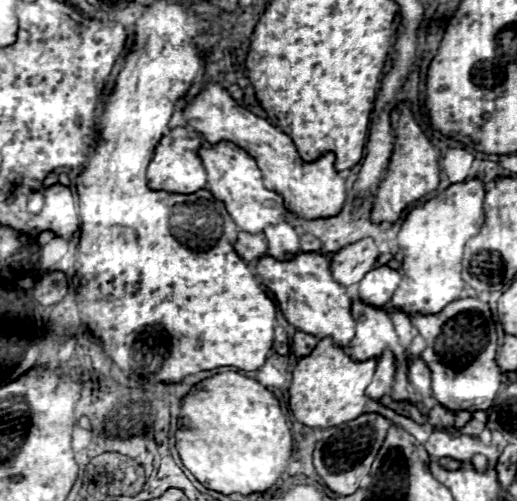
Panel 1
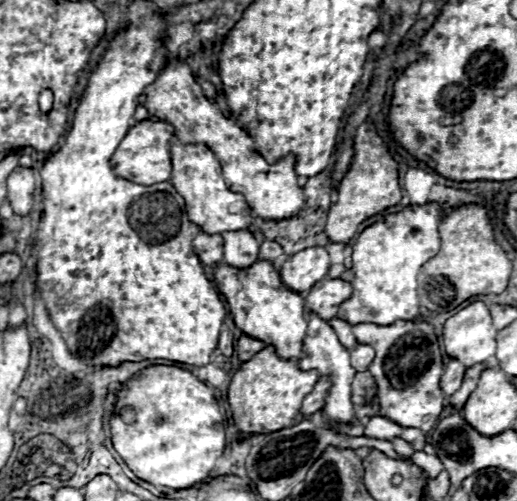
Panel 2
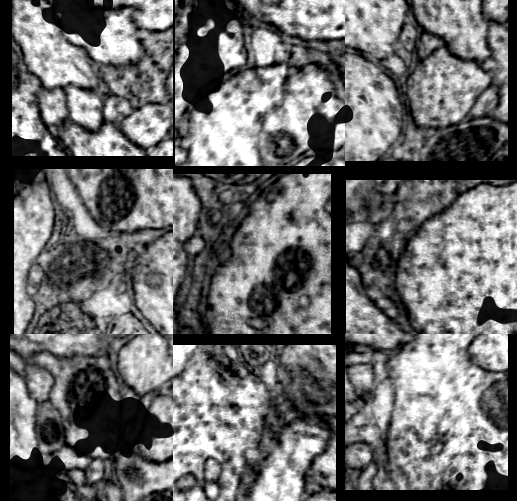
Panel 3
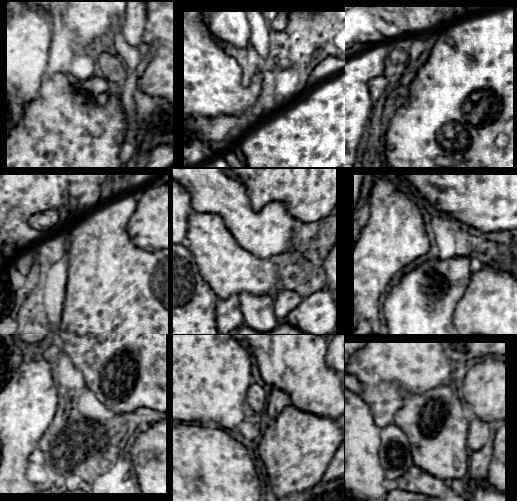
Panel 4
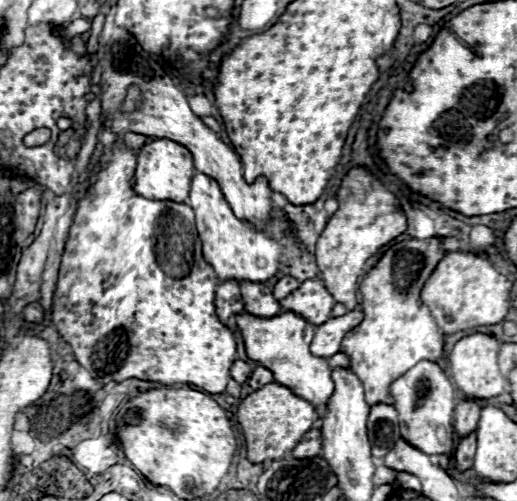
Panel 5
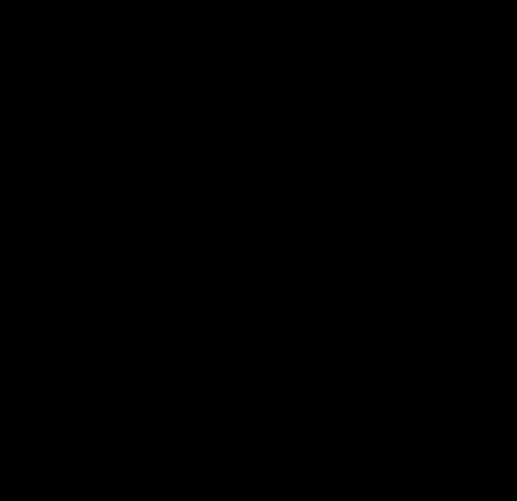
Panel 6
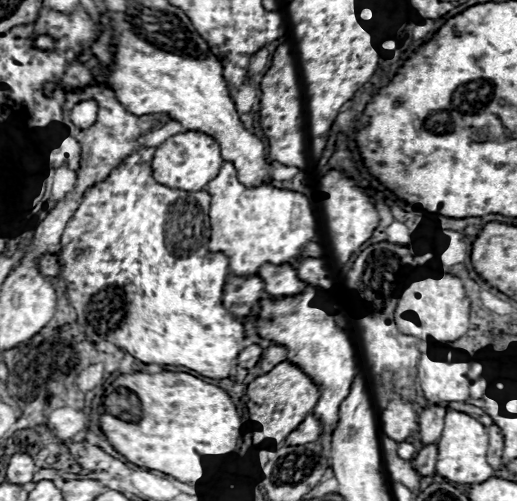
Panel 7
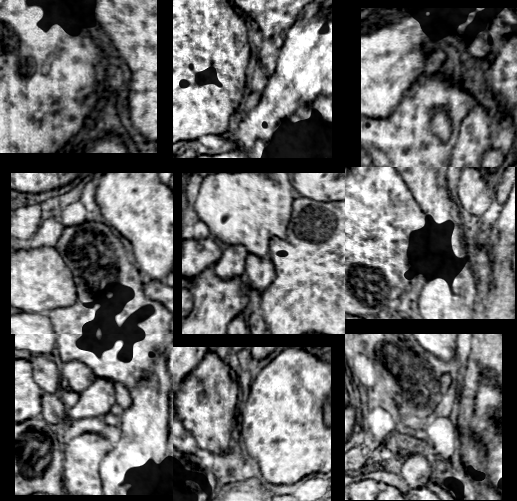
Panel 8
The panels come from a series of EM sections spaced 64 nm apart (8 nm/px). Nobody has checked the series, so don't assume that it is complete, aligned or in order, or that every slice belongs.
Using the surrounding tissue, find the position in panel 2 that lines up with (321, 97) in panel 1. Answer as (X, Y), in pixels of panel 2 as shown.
(291, 103)

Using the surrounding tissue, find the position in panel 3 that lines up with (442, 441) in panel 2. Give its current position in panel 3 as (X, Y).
(119, 470)

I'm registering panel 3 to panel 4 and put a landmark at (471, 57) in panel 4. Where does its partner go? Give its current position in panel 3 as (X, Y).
(285, 214)

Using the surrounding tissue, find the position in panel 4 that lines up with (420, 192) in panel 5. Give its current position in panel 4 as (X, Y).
(438, 207)

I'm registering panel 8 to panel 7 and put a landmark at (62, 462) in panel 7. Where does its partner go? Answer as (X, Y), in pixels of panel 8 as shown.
(377, 465)

